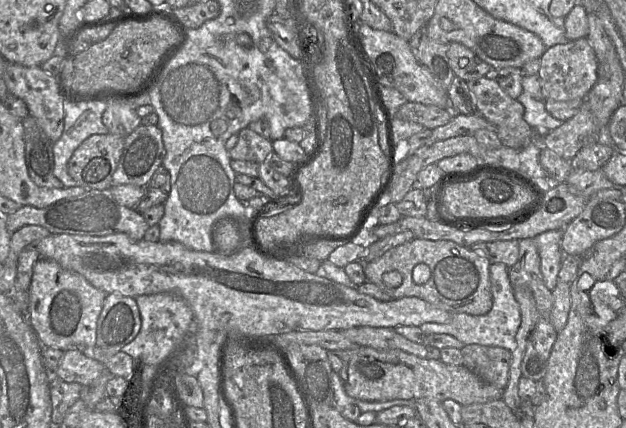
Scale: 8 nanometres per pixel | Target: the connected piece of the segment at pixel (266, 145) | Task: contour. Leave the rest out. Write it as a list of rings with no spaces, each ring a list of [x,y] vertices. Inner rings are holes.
[[[249,127],[241,129],[237,134],[236,145],[228,151],[231,159],[262,163],[273,152],[272,141]]]

